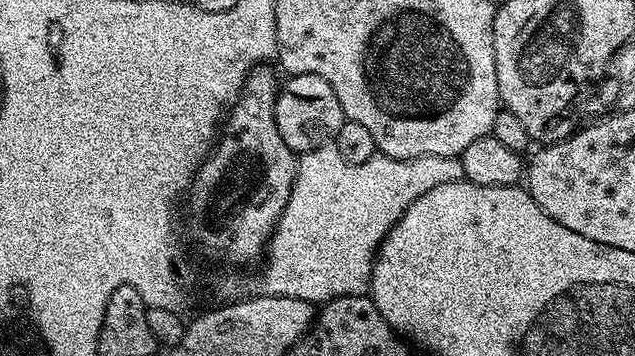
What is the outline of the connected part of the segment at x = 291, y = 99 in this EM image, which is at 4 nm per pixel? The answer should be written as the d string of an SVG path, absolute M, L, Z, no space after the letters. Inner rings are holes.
M291 75L282 82L279 95L275 99L275 122L281 139L296 155L305 155L317 147L334 142L337 131L341 131L343 108L337 91L321 79L321 75Z

